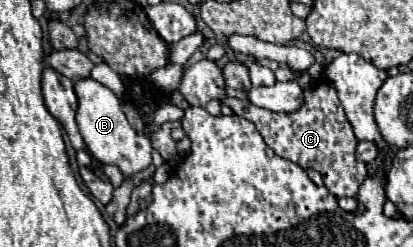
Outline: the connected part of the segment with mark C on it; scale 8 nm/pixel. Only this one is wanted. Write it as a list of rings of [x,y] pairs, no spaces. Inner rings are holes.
[[[317,80],[311,90],[305,92],[305,104],[295,114],[275,114],[269,110],[261,110],[251,102],[243,102],[237,98],[223,98],[223,104],[231,106],[237,116],[253,122],[259,134],[263,136],[265,144],[279,154],[281,158],[289,158],[295,164],[303,166],[305,170],[315,168],[321,172],[327,190],[341,198],[341,196],[355,196],[359,190],[359,182],[363,182],[365,172],[369,170],[363,162],[355,158],[357,138],[351,130],[351,124],[345,118],[341,102],[337,98],[335,88],[329,80]]]

